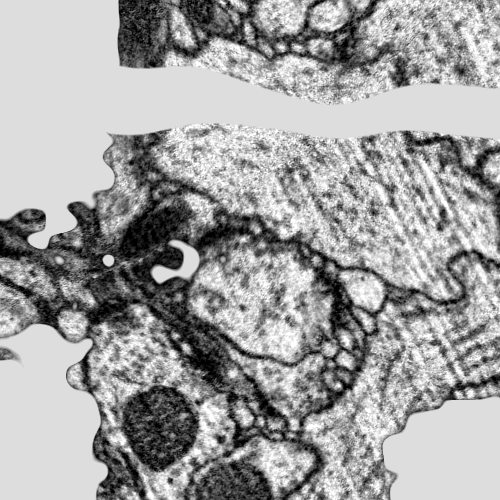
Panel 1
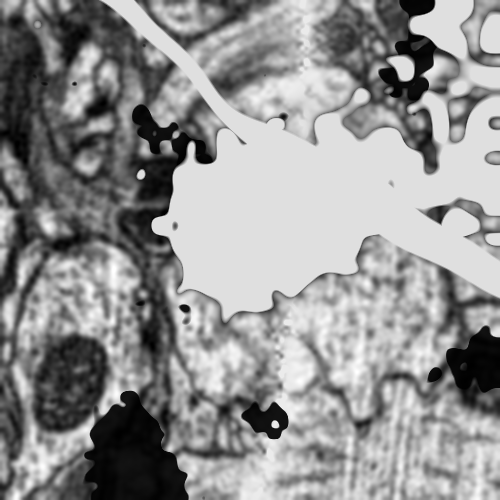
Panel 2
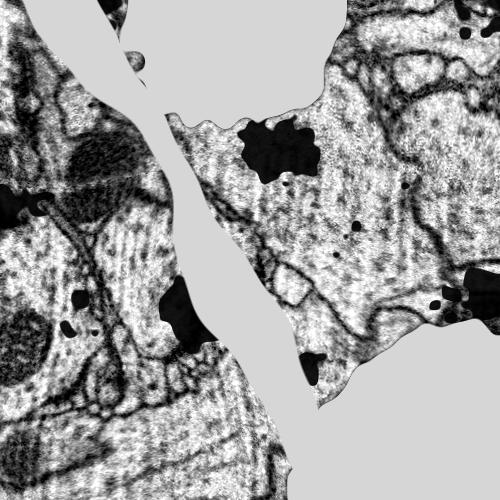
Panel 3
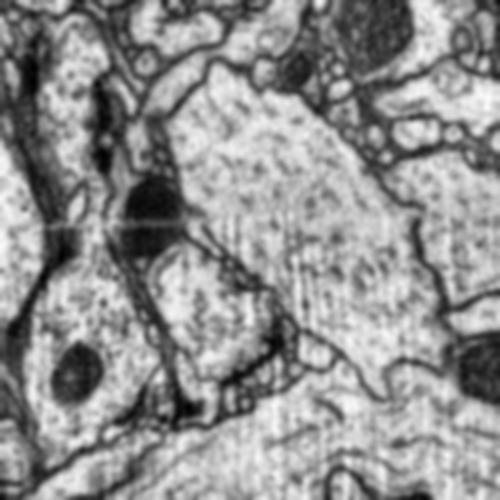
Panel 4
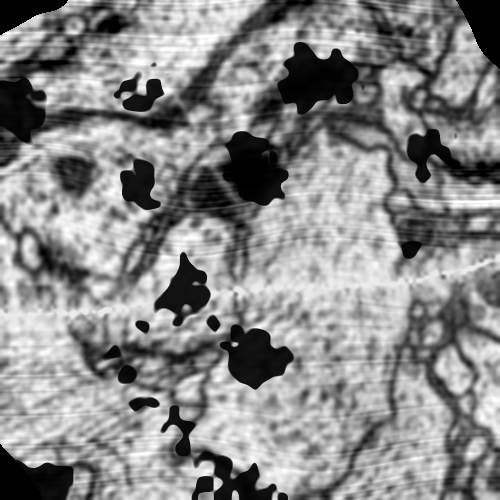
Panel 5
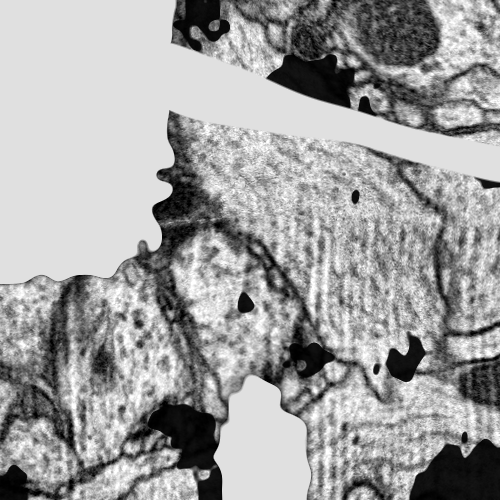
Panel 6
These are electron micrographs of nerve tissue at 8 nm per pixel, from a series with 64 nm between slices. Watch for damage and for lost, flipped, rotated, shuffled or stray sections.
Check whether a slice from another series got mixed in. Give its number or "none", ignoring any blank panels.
none

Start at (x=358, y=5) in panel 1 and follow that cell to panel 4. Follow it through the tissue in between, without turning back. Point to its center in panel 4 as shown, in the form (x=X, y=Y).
(x=453, y=135)

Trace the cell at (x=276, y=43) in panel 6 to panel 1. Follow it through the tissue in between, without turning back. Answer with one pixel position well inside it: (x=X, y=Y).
(x=182, y=35)

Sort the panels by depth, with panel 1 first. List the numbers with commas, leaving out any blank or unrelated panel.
1, 2, 3, 4, 5, 6

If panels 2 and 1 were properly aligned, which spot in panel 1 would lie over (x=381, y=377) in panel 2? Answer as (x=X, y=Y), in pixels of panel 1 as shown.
(x=445, y=267)

